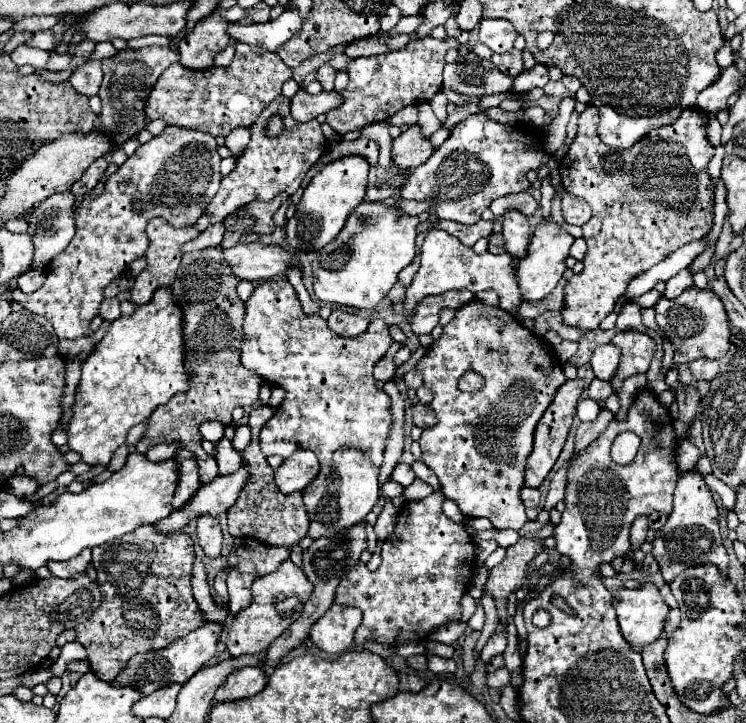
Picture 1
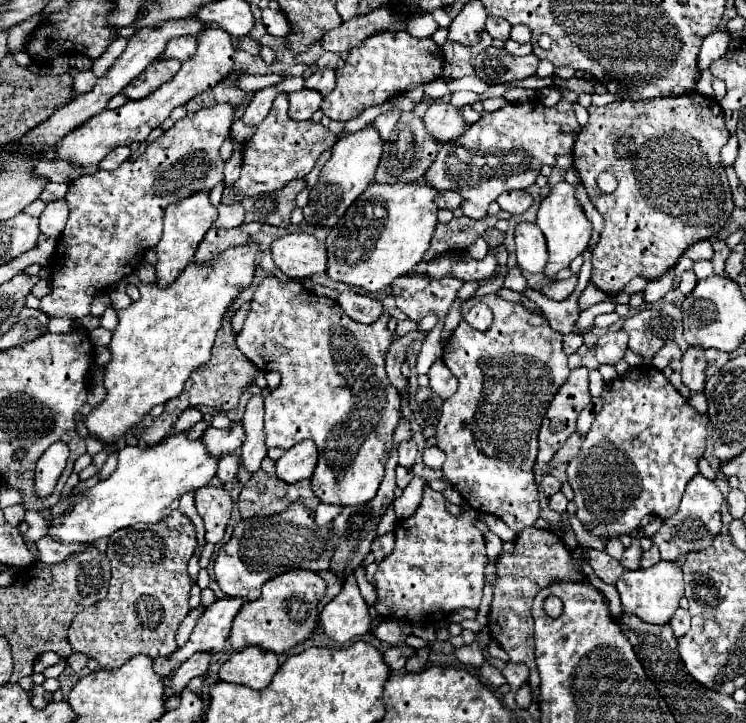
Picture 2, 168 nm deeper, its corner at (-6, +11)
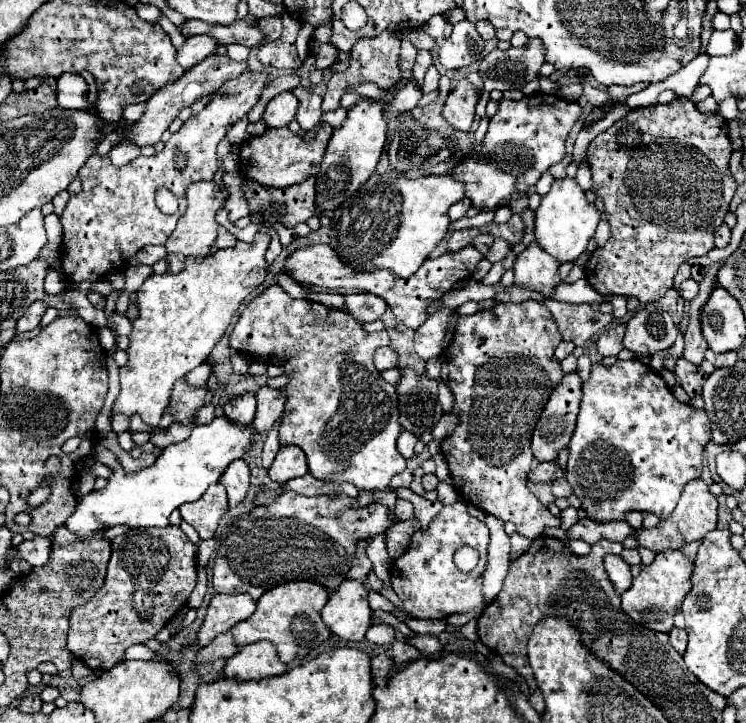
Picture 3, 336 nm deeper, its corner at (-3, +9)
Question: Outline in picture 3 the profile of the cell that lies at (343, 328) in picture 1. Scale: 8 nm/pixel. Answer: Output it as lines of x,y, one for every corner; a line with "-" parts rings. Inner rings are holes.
350,294
346,296
346,308
358,322
372,322
386,312
388,304
376,294

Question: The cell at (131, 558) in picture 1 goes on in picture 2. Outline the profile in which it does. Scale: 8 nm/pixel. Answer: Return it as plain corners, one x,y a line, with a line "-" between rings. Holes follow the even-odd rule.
179,510
145,530
121,528
113,532
105,550
111,562
109,594
79,612
71,622
69,644
73,650
95,658
103,670
121,668
137,654
155,658
175,652
177,628
189,612
187,562
195,546
195,526

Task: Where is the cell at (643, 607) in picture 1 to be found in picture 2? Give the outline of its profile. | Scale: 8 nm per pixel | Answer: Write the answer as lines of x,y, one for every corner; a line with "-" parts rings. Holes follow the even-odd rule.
657,562
655,566
643,570
629,570
617,580
617,590
621,594
623,612
633,614
649,624
667,624
673,612
679,608
679,600
683,596
683,572
677,562

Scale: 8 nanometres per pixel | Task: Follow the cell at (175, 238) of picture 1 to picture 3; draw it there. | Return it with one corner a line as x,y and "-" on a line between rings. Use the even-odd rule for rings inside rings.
214,180
212,182
196,182
188,188
186,192
186,198
188,198
188,210
186,214
178,220
178,226
176,230
170,234
168,242
166,242
166,250
168,250
168,256
166,260
170,262
170,268
168,272
176,274
180,270
184,270
184,262
188,256
194,256
196,260
204,258
210,254
210,248
212,248
212,242
216,240
218,236
218,222
216,222
216,212
224,206
224,202
228,200
228,190
222,188
218,190

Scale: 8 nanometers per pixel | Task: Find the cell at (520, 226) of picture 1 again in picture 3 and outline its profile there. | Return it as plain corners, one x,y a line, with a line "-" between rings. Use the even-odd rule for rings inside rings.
532,242
532,244
528,246
528,250
522,252
522,254
516,258
516,264
514,264
514,284
518,284
520,288
538,292
538,294
542,294
544,298
552,298
556,286
562,282
560,276
558,276
558,266
560,266
560,264
556,262
556,258
552,258
552,256
546,254
536,242

